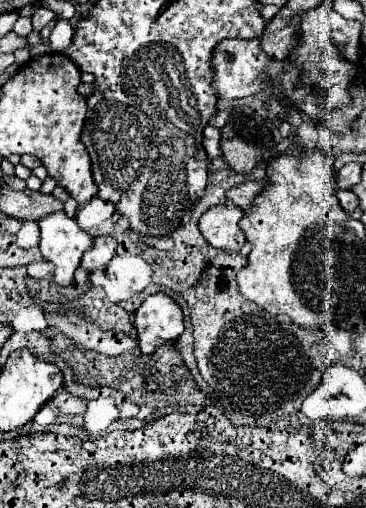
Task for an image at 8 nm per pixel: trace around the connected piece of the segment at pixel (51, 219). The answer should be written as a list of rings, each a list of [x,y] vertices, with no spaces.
[[[64,211],[46,215],[40,225],[40,251],[46,261],[56,265],[54,279],[58,285],[70,285],[74,271],[88,247],[92,247],[92,237],[82,231],[76,219],[68,217]]]

